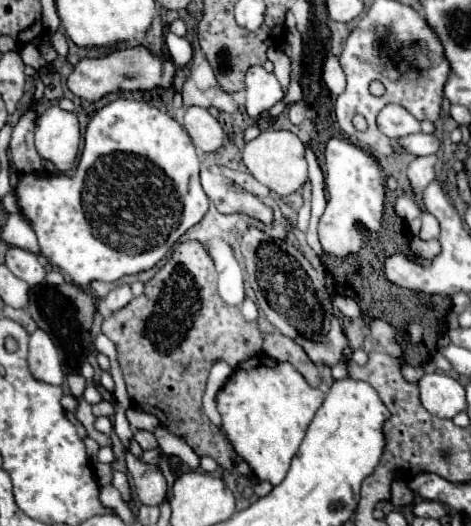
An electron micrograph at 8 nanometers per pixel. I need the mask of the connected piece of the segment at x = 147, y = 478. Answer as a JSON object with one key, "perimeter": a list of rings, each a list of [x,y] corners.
{"perimeter":[[[127,453],[127,469],[133,479],[135,495],[143,505],[161,505],[167,497],[167,481],[157,465],[147,465]]]}

